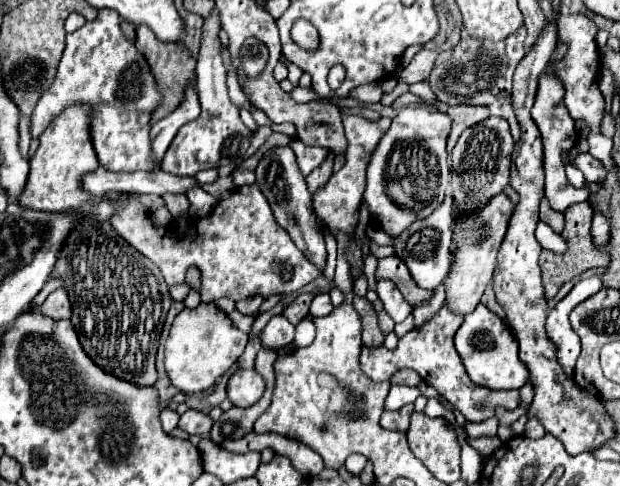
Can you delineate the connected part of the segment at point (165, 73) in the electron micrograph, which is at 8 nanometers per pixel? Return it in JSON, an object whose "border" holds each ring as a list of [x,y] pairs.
{"border":[[[145,25],[137,27],[135,47],[147,59],[147,63],[149,63],[149,67],[153,71],[155,83],[157,83],[157,91],[161,93],[161,103],[153,111],[151,121],[149,121],[149,125],[153,125],[159,119],[163,119],[167,113],[171,113],[181,103],[185,85],[189,85],[189,83],[195,81],[195,63],[197,61],[187,53],[187,49],[185,49],[183,43],[163,43],[163,41],[157,41],[157,37],[153,37],[153,33],[149,33],[149,29],[145,29]]]}

